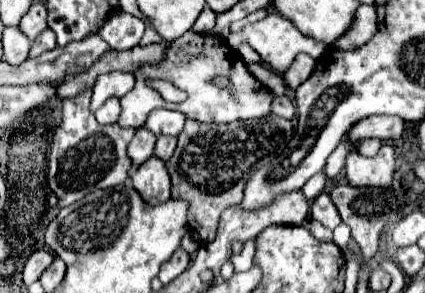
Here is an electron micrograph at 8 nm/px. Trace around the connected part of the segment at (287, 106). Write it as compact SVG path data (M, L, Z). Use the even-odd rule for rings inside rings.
M287 96L275 98L273 114L277 114L277 116L283 116L283 118L289 118L289 120L291 120L291 118L295 116L295 106L293 106L293 102L291 102Z

